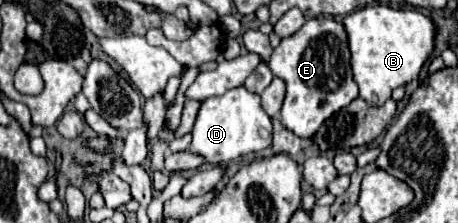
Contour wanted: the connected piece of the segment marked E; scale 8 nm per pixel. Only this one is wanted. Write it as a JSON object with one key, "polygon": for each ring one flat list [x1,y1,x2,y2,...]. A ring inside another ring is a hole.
{"polygon":[[334,17,308,19,292,37,282,39,272,53,270,69,286,81,282,123,298,137,312,137,332,113,358,97,358,85,352,77,348,33,342,21]]}

